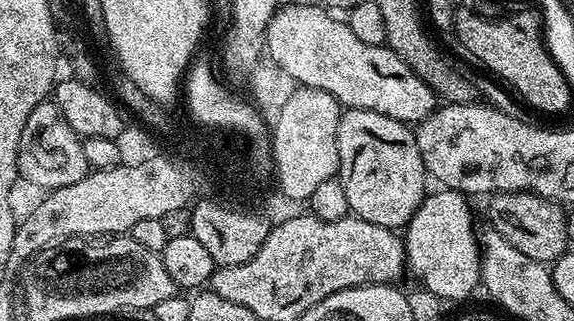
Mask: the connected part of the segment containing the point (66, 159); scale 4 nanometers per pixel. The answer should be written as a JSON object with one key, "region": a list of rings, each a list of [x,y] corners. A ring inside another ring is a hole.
{"region":[[[52,100],[40,102],[27,116],[27,124],[21,133],[24,145],[33,146],[33,150],[22,148],[17,157],[17,172],[20,177],[31,184],[41,185],[46,192],[58,190],[67,184],[75,184],[75,180],[83,180],[91,167],[87,164],[87,156],[83,156],[82,139],[63,120],[57,103]]]}

